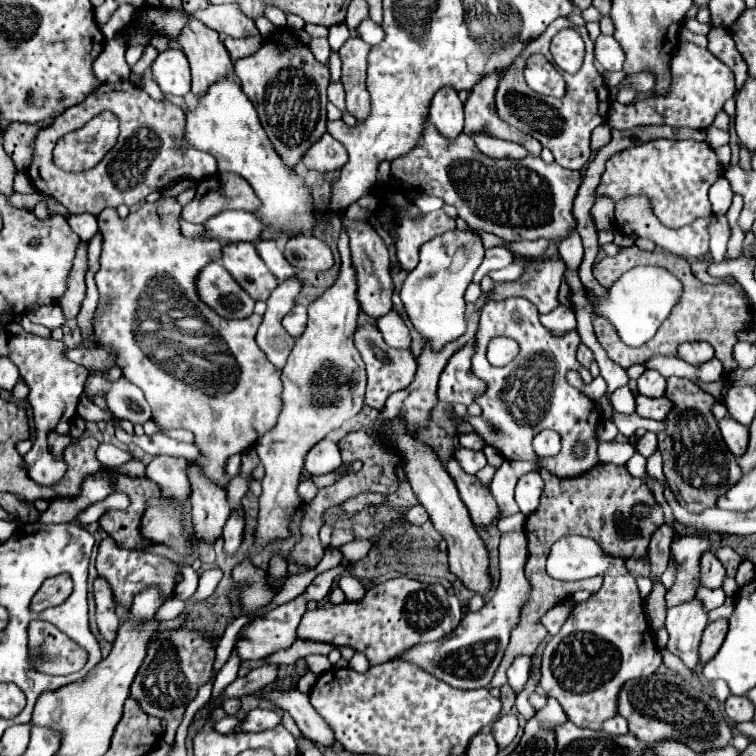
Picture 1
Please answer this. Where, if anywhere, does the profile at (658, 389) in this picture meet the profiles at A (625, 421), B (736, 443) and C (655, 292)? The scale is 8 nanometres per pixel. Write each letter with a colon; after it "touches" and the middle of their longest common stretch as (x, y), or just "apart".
A: apart
B: apart
C: apart

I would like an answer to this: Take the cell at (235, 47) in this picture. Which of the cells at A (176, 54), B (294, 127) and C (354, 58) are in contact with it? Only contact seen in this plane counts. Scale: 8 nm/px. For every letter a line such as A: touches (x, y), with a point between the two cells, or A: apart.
A: apart
B: touches (250, 55)
C: apart

